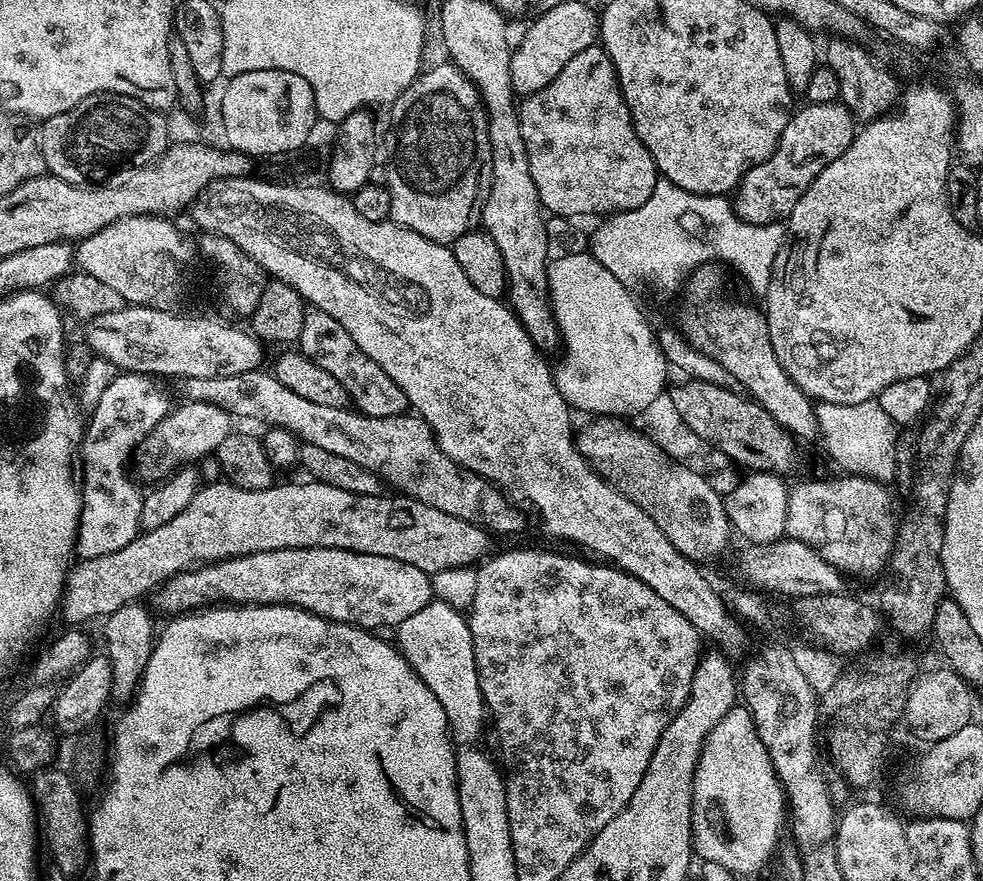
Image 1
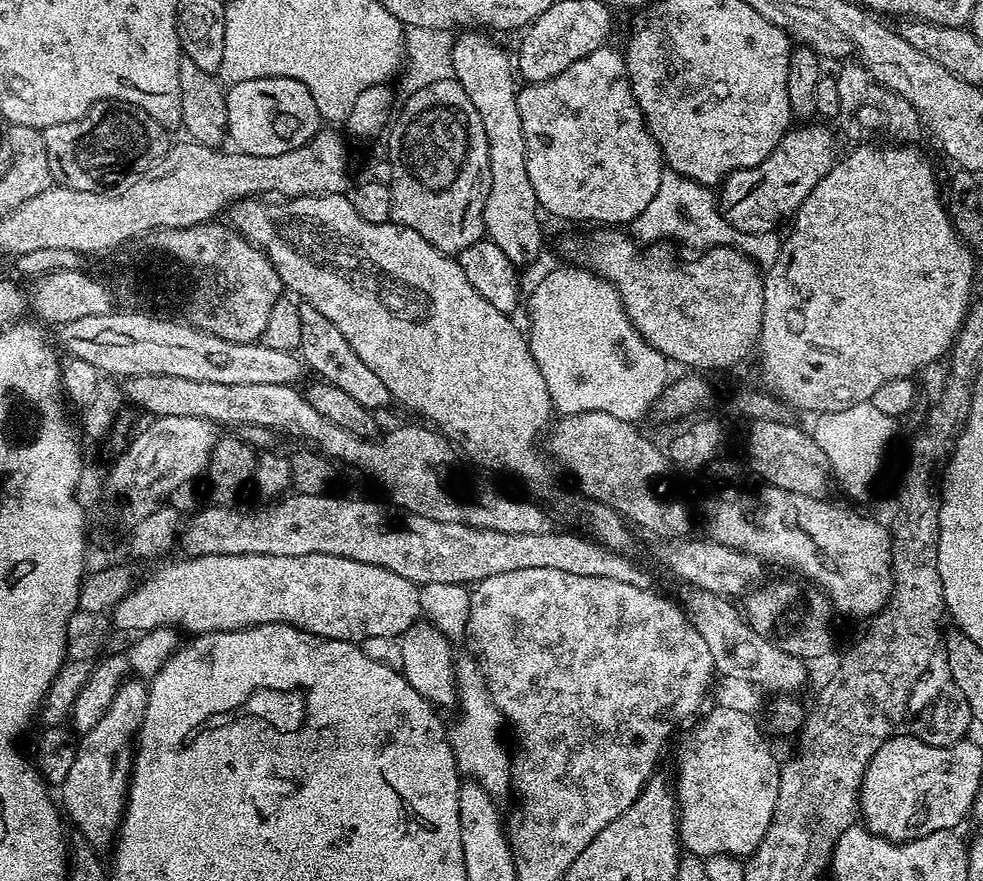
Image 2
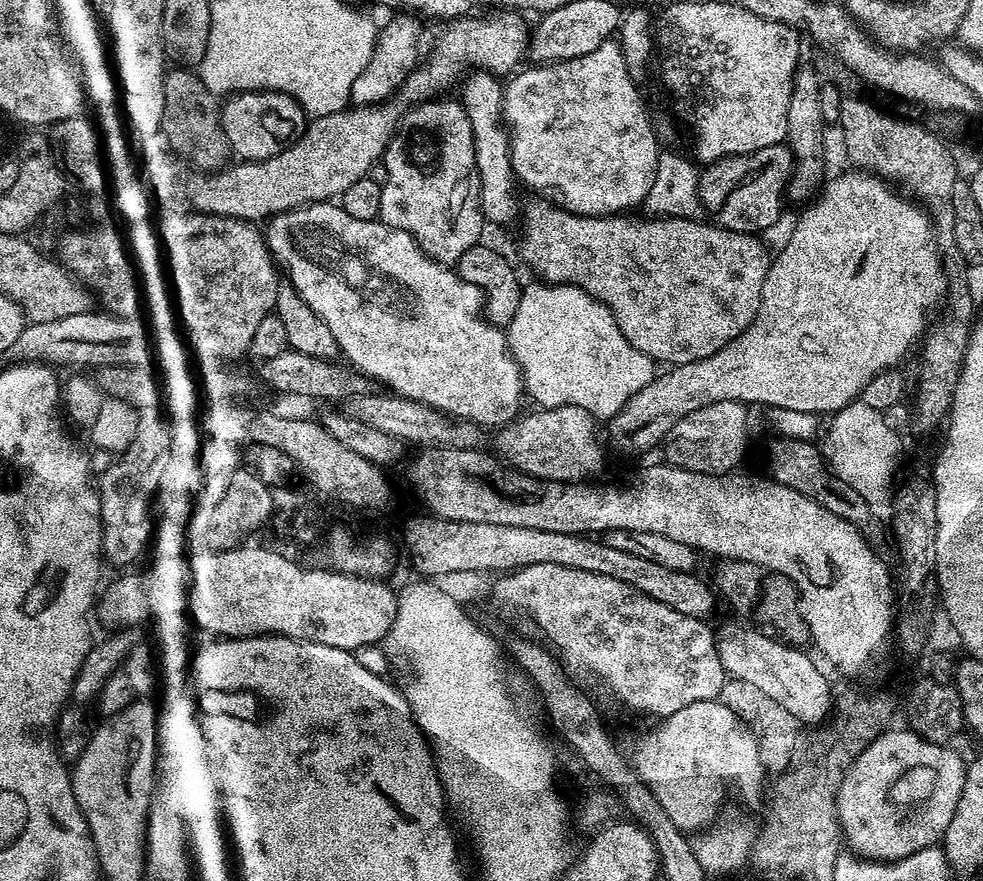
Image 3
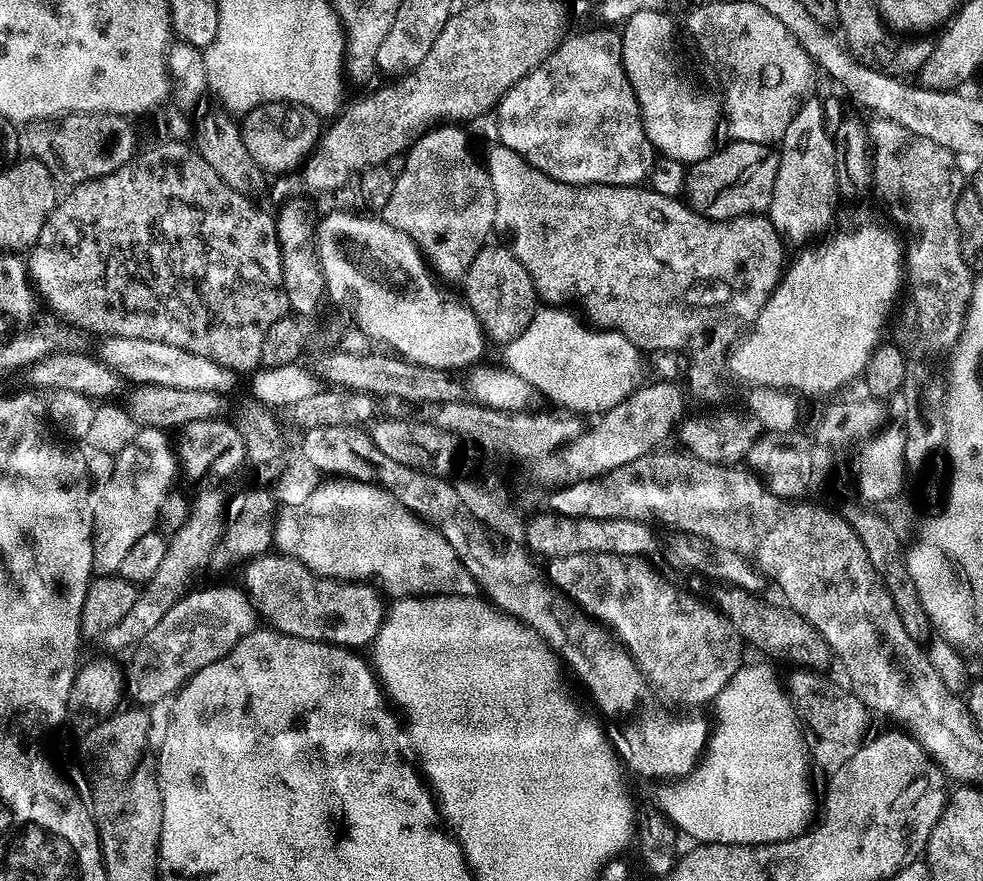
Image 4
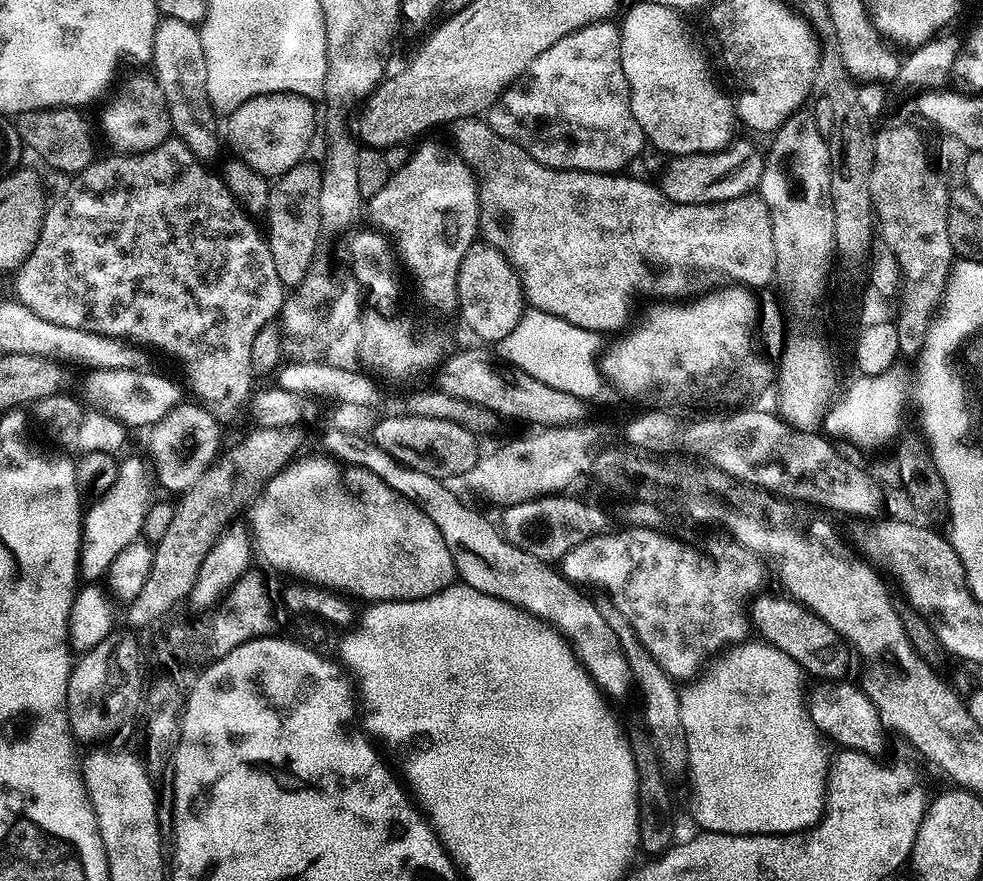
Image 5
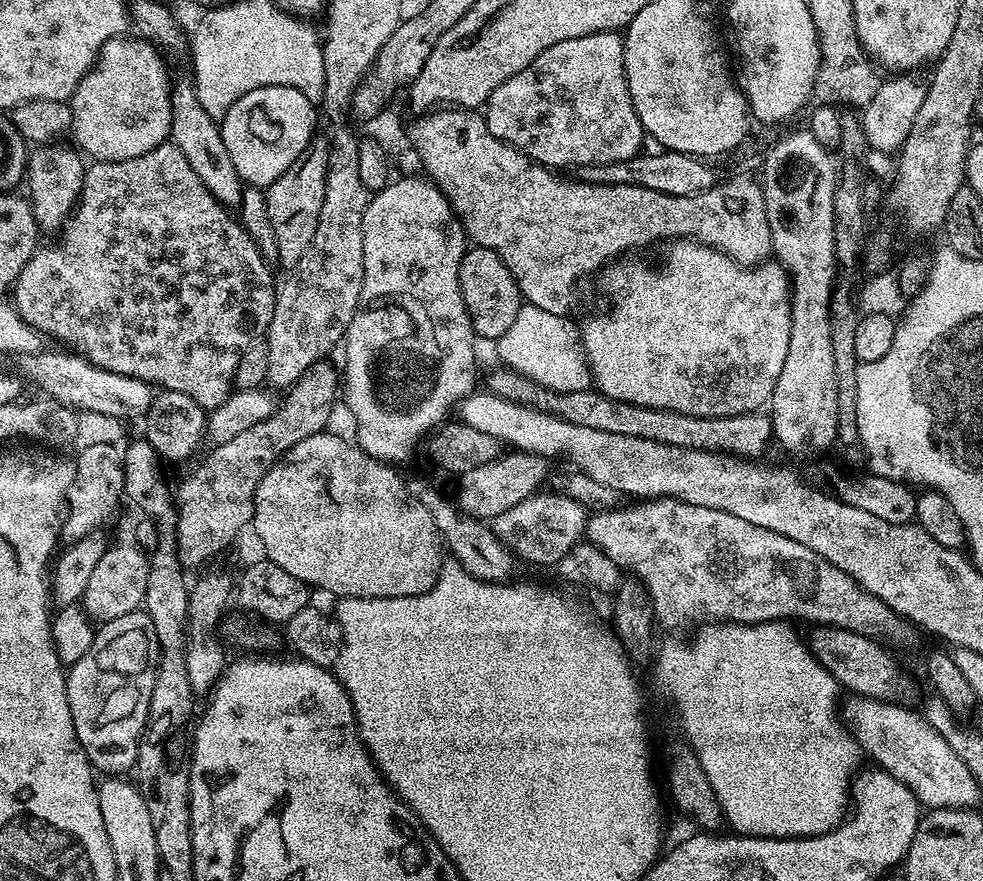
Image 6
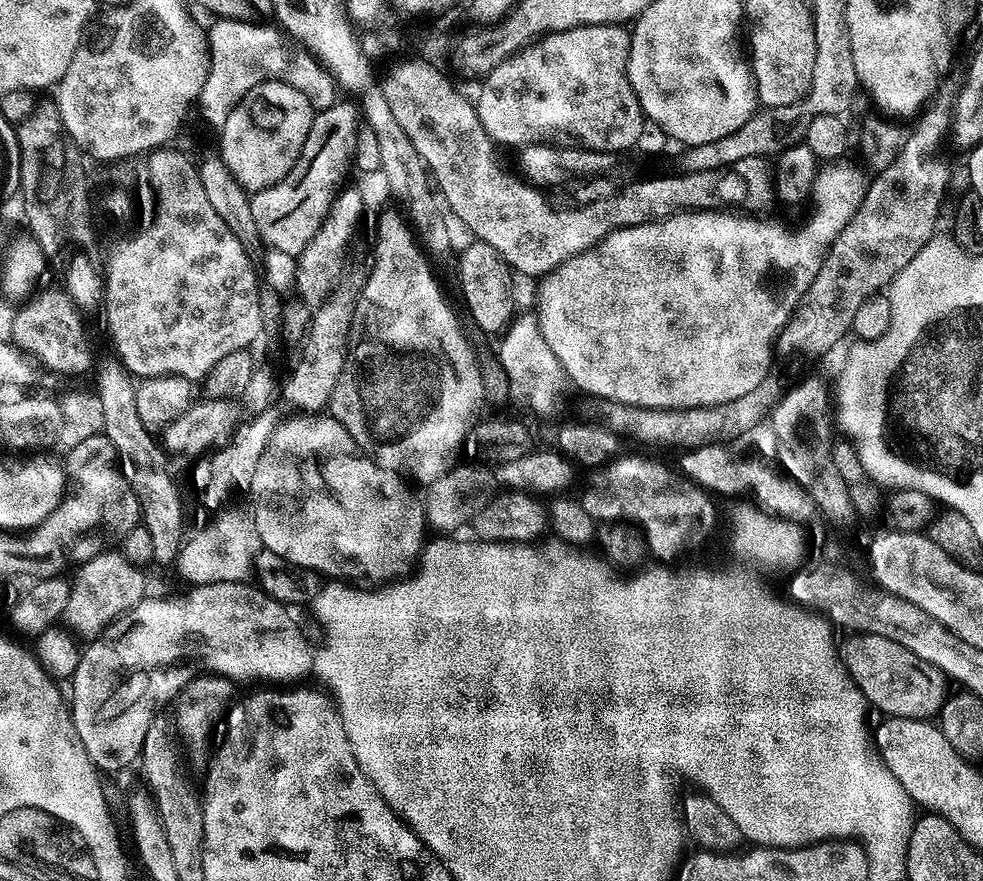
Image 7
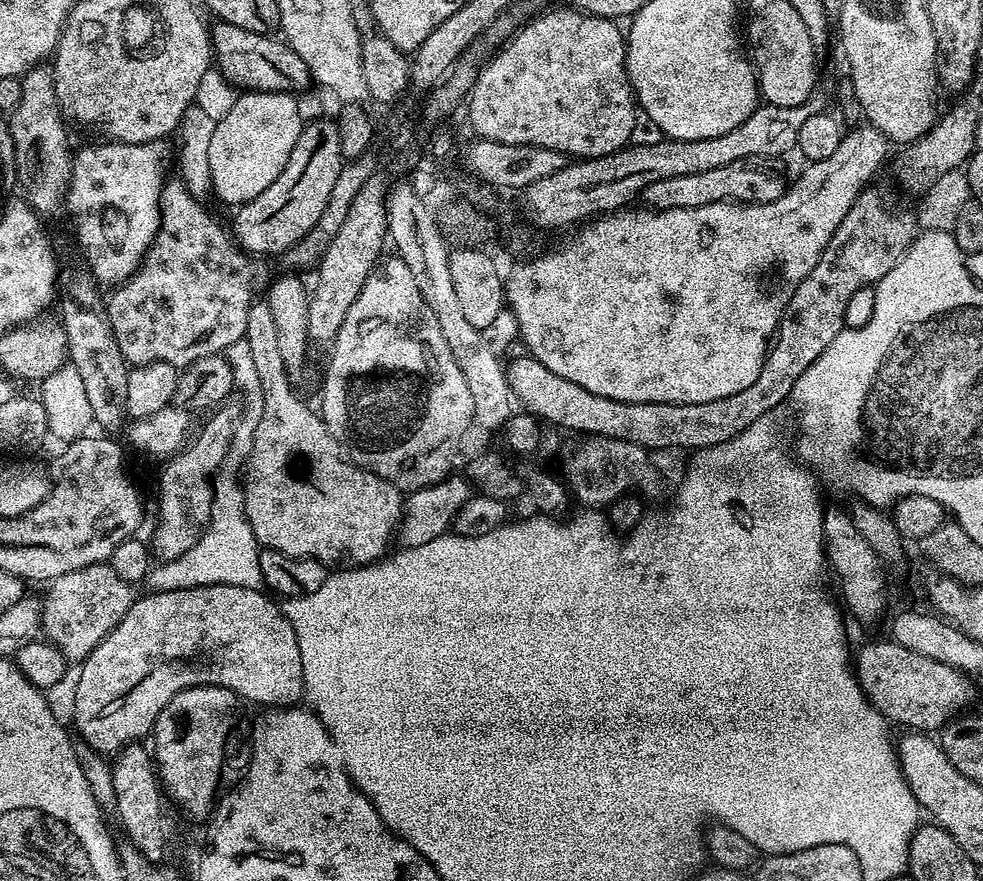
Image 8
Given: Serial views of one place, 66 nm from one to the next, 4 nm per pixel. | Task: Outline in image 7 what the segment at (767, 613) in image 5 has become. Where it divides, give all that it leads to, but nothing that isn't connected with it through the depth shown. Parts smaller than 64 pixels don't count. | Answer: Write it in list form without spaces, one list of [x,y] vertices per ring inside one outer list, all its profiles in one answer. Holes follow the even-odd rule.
[[[865,634],[849,635],[849,640],[839,645],[838,651],[844,669],[862,690],[869,705],[885,717],[927,720],[939,717],[940,708],[950,695],[950,680],[939,669],[906,650],[890,638]]]

